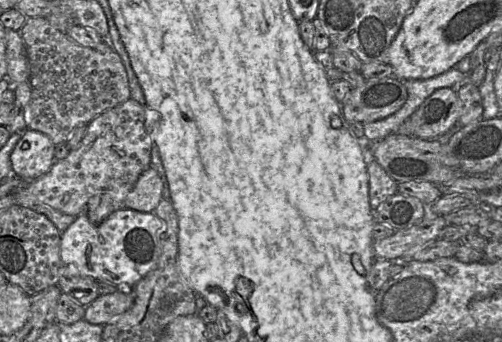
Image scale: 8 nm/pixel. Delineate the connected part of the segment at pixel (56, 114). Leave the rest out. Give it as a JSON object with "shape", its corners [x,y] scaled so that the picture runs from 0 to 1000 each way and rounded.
{"shape":[[[58,50],[40,85],[60,196],[62,292],[54,377],[94,395],[110,424],[133,415],[145,380],[259,287],[259,254],[241,167],[213,123],[193,140],[167,137],[104,76],[88,50]]]}

